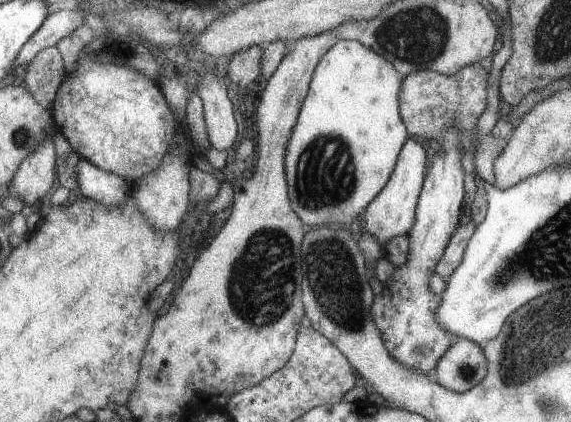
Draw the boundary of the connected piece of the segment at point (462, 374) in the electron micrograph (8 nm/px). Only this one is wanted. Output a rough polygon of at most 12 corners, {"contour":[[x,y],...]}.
{"contour":[[459,338],[435,363],[436,382],[465,393],[485,377],[482,345]]}

